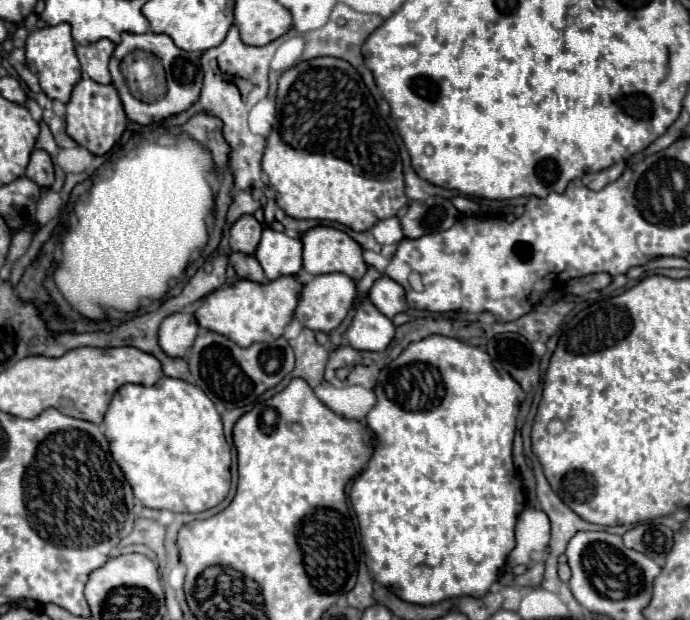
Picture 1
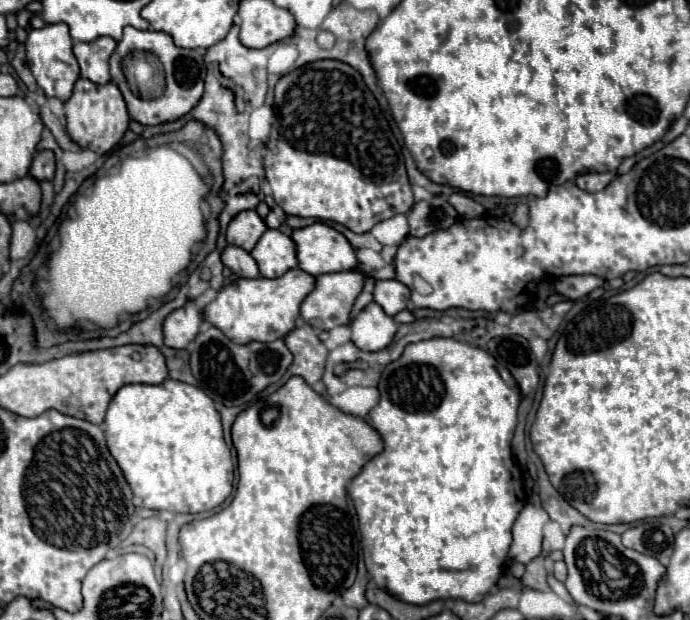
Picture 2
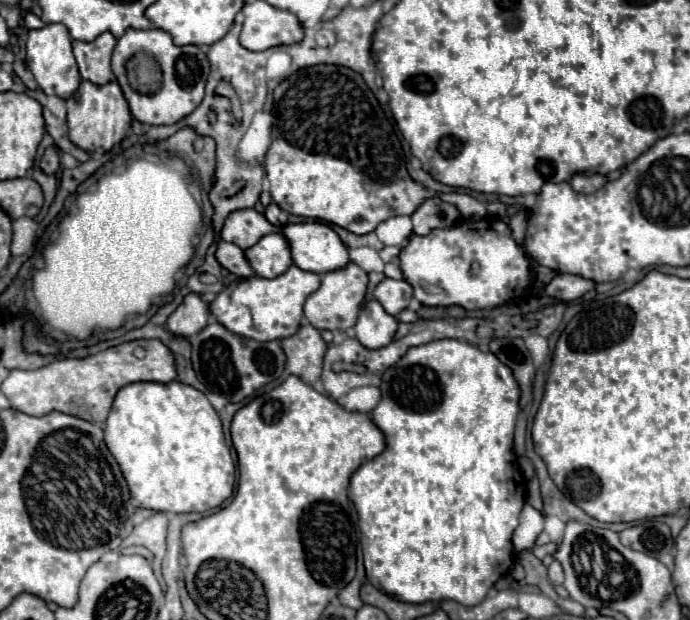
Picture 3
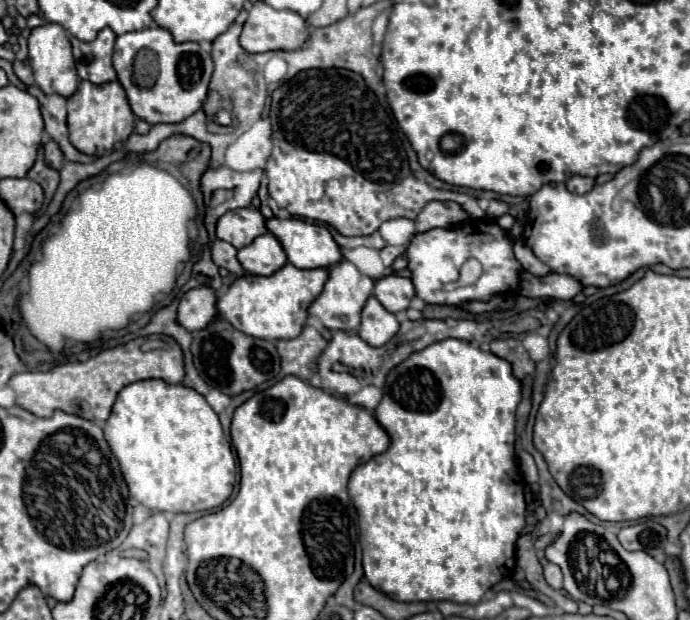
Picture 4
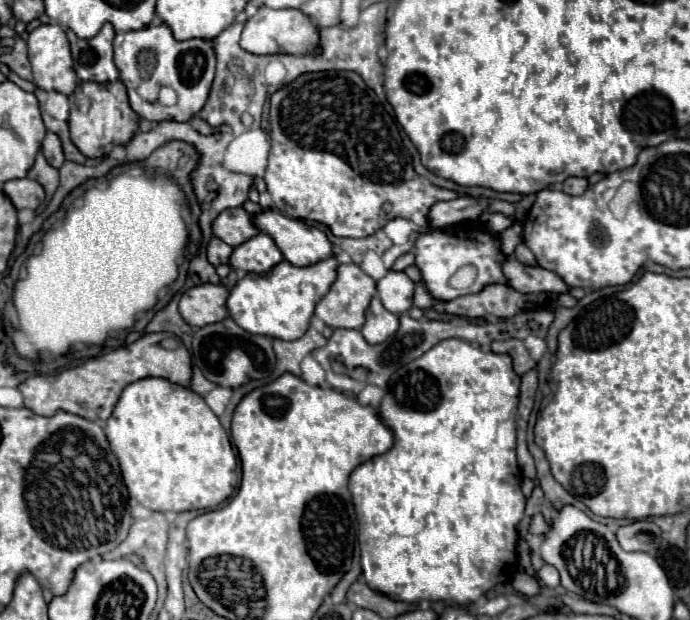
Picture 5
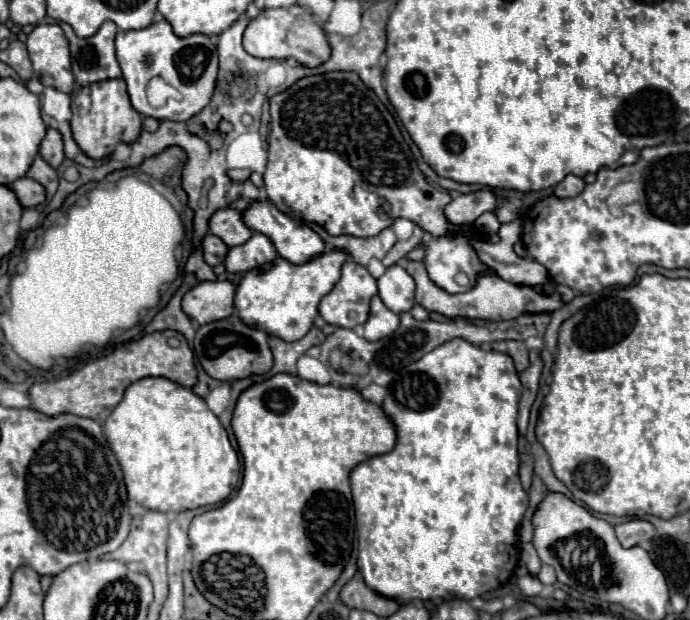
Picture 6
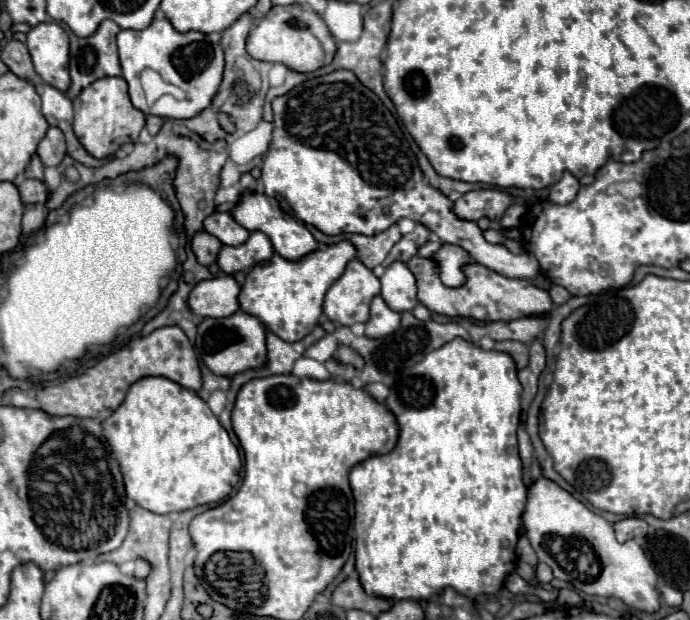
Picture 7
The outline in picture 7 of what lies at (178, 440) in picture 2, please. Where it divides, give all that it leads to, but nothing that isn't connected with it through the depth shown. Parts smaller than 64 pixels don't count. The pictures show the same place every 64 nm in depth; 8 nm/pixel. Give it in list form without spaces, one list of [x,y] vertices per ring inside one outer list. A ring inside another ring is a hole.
[[[142,378],[134,382],[124,402],[102,422],[102,430],[124,474],[126,496],[150,512],[170,514],[202,504],[218,504],[240,482],[242,460],[228,432],[196,392],[168,378]]]

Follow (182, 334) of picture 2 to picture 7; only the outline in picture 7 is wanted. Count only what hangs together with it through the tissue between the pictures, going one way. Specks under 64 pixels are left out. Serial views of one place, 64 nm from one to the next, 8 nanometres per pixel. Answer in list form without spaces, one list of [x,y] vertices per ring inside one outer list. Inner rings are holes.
[[[232,276],[210,278],[196,284],[188,296],[188,308],[192,314],[202,318],[224,318],[232,316],[240,304],[236,296],[240,286]]]

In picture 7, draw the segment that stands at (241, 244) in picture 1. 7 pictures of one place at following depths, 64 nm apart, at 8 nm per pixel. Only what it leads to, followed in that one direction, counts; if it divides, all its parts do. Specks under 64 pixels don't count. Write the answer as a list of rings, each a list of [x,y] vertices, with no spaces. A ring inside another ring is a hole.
[[[214,212],[212,216],[208,216],[208,220],[204,220],[204,230],[226,246],[240,246],[250,236],[250,232],[240,226],[230,212]]]

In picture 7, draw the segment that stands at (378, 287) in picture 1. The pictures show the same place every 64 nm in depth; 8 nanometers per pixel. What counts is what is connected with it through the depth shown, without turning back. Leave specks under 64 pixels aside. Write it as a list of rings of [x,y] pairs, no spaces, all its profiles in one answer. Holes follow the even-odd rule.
[[[396,262],[386,268],[384,276],[380,278],[380,296],[394,312],[406,312],[412,310],[416,300],[416,278],[412,272],[408,272],[408,266],[404,262]]]

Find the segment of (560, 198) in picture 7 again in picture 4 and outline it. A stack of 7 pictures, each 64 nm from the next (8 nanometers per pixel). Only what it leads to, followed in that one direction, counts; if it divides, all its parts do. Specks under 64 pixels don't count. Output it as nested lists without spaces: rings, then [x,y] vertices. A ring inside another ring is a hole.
[[[572,176],[568,182],[566,182],[566,188],[574,194],[586,194],[594,188],[596,180],[594,178],[584,178],[584,176]]]

